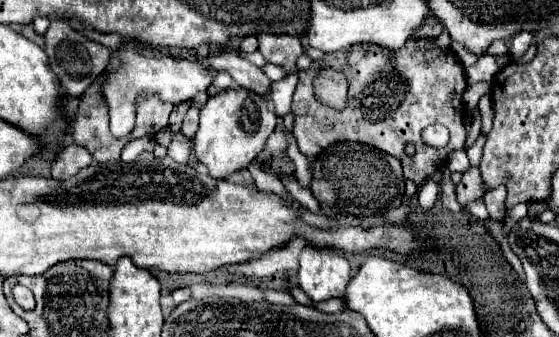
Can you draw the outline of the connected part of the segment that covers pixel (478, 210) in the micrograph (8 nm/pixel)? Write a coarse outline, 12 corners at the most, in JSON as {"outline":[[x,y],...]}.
{"outline":[[484,201],[468,203],[470,215],[476,219],[490,219]]}

